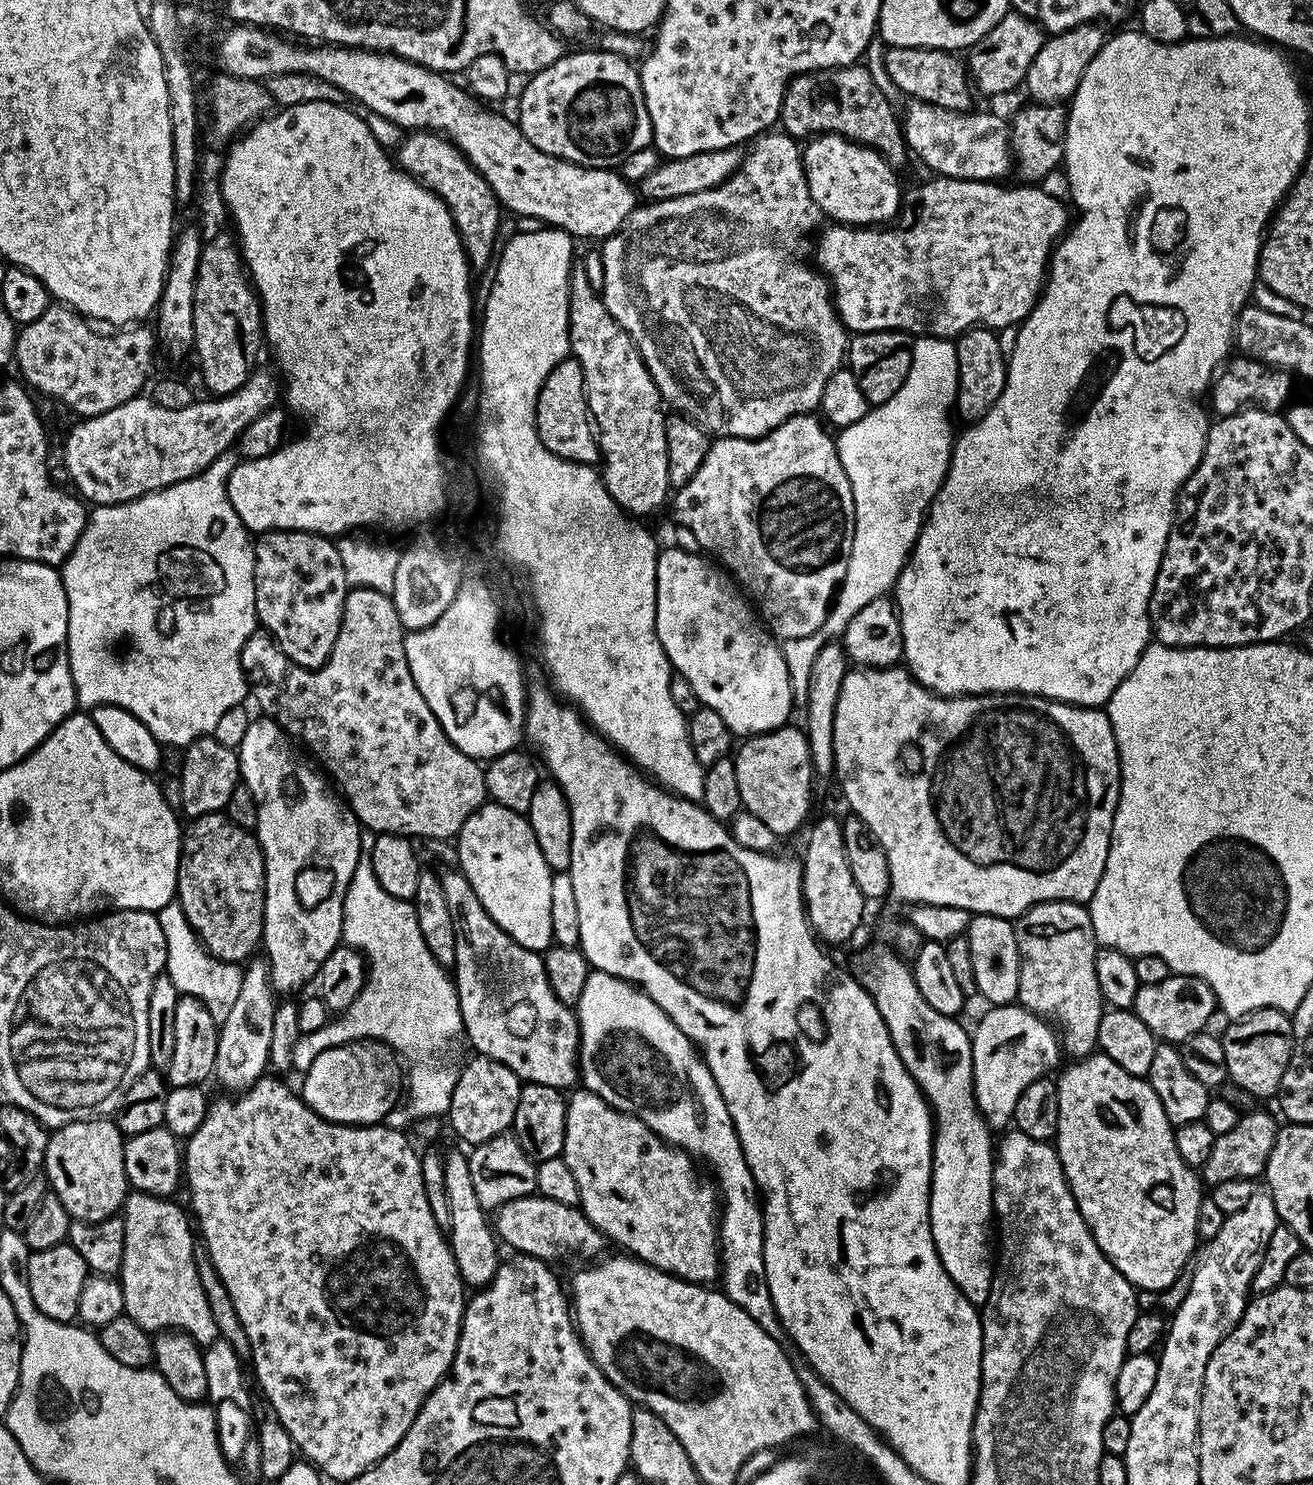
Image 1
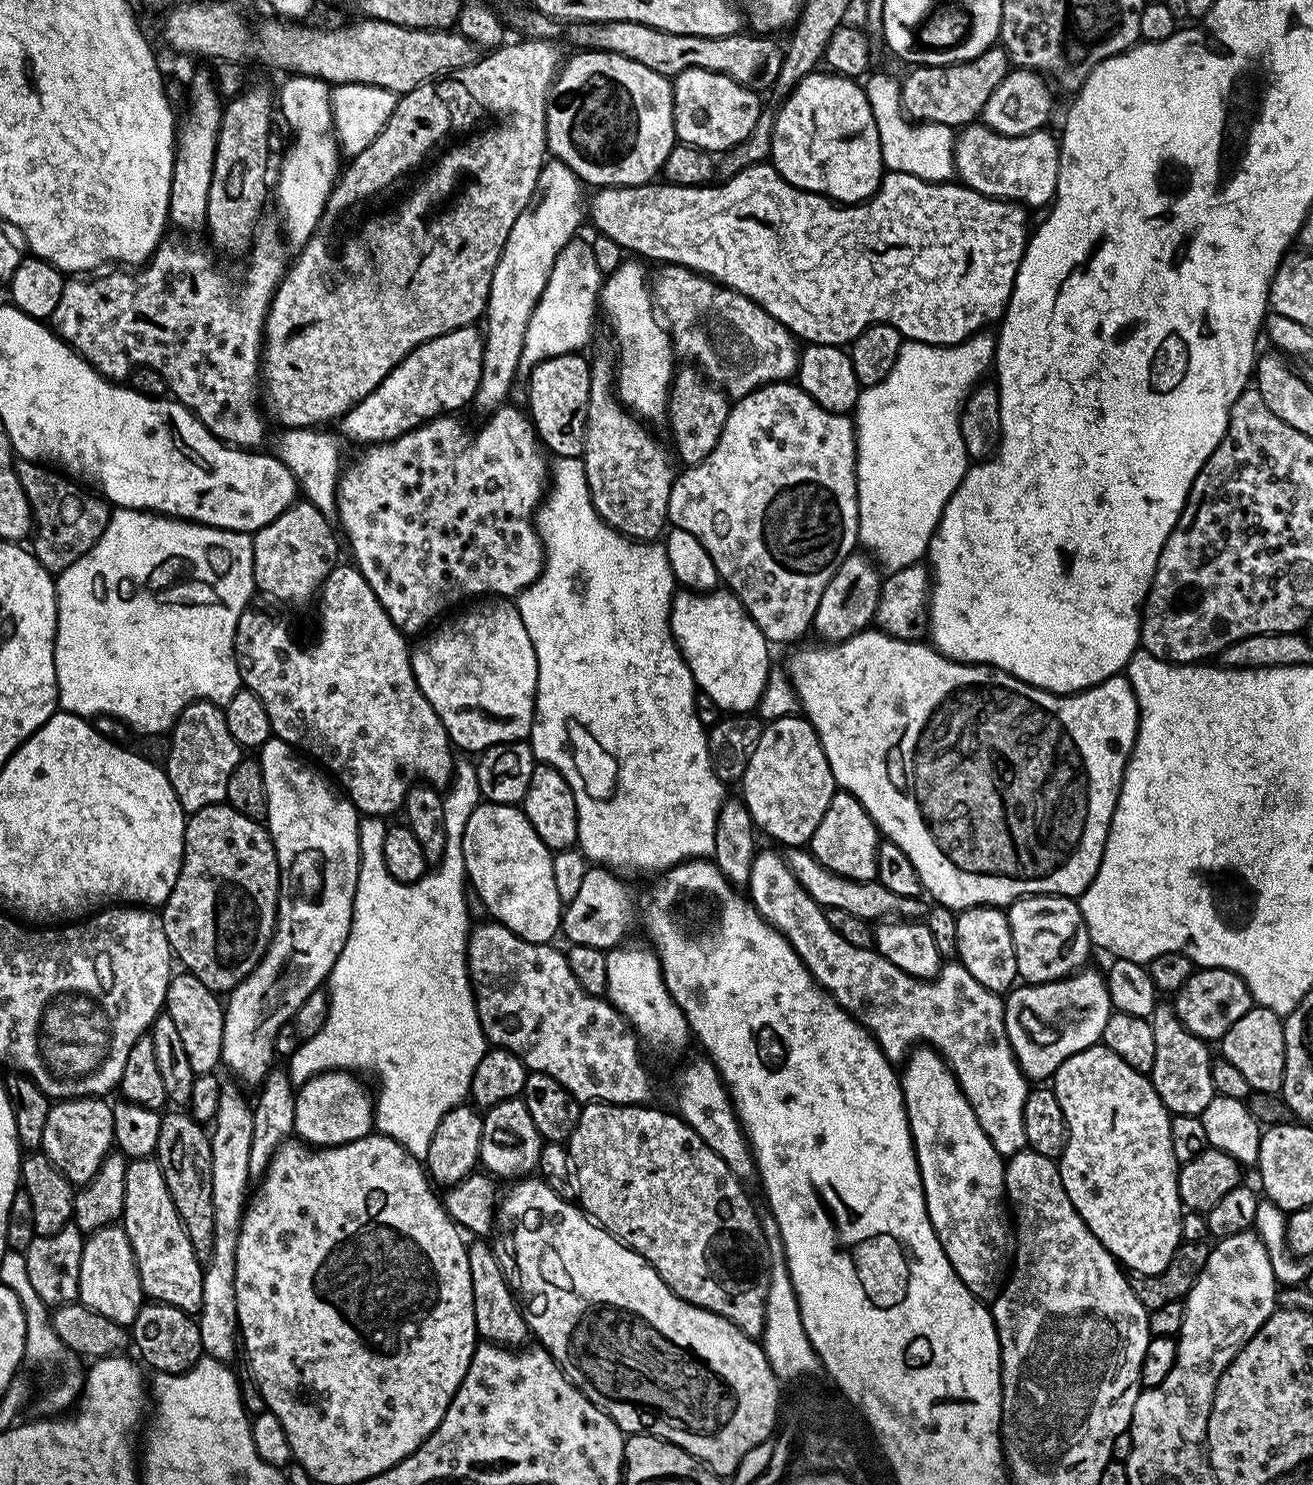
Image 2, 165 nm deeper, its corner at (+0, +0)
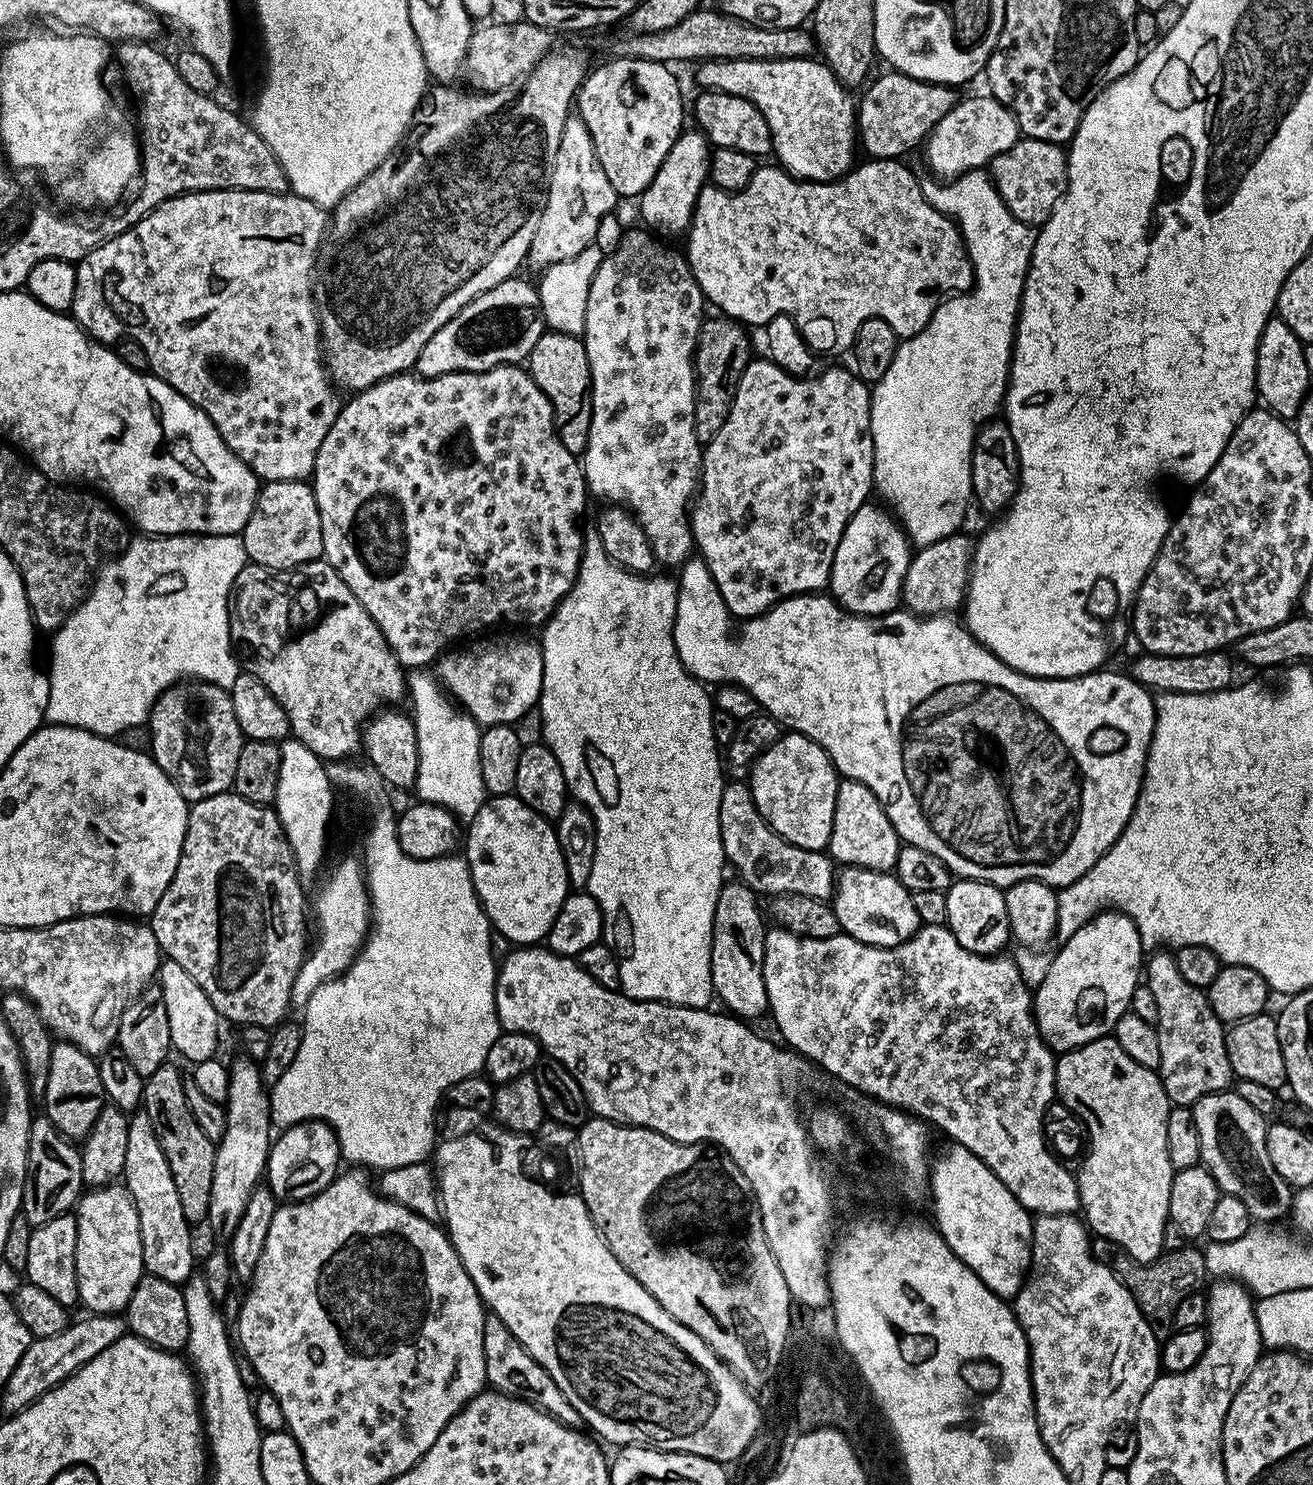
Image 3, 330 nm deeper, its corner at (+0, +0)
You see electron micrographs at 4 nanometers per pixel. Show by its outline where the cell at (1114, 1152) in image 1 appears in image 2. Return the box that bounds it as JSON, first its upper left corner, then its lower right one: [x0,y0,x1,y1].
[1054,1043,1182,1276]

